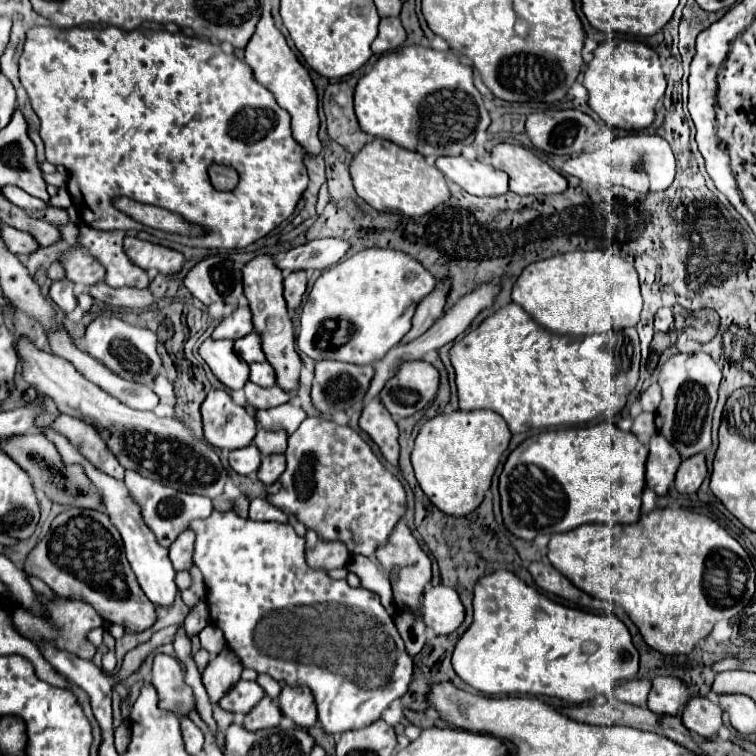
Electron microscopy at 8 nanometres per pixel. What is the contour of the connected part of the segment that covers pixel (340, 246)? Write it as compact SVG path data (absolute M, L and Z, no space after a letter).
M328 237L328 239L314 239L306 245L294 247L286 253L284 259L280 259L276 265L282 271L310 271L310 269L326 269L336 265L346 251L350 249L348 241L342 241L338 237Z

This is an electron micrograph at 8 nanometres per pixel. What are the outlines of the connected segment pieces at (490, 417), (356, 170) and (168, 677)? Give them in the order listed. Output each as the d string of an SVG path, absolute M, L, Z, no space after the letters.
M452 411L428 419L412 449L412 467L426 497L446 515L468 515L490 489L500 455L508 449L510 431L494 411Z
M372 139L360 149L360 153L354 155L350 165L350 177L354 181L358 197L362 197L378 211L420 217L442 201L450 199L444 175L436 167L428 165L420 153L408 151L386 139Z
M158 653L152 667L152 685L158 693L158 705L162 705L162 709L176 711L178 717L188 717L190 711L196 711L194 691L184 681L184 671L178 659Z

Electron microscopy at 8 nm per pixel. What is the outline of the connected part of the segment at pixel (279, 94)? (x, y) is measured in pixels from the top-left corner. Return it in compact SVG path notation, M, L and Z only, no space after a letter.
M268 7L264 9L252 39L246 45L246 63L252 67L256 81L260 85L264 85L268 91L272 91L278 105L290 113L294 139L306 149L306 153L318 155L322 151L322 145L320 145L320 139L318 139L320 121L318 121L316 89L312 85L312 79L310 79L306 67L298 61L294 51L286 45L284 35L274 27L274 19L272 19Z

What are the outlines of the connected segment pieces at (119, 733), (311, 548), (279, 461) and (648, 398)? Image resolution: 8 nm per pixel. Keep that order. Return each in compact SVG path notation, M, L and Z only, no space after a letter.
M122 721L122 725L114 731L114 741L116 741L116 751L122 755L130 743L130 727L128 721Z
M314 531L306 533L306 563L312 569L338 569L348 563L350 555L346 553L344 545L338 543L326 543L318 541L318 535Z
M268 455L266 459L262 459L262 465L258 469L258 479L270 487L274 481L280 479L280 475L286 469L286 457L284 455Z
M652 383L640 397L640 405L642 405L642 411L656 411L658 403L660 403L660 387L656 383Z

